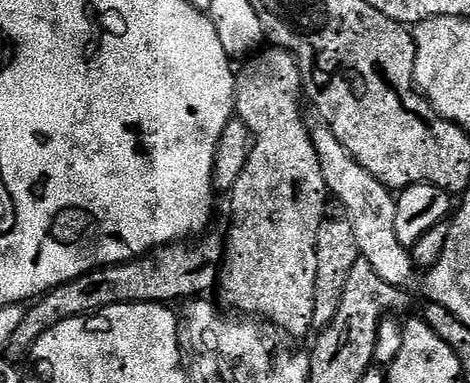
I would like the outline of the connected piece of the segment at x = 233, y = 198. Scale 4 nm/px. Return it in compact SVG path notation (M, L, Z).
M268 50L254 54L245 64L250 63L242 71L240 68L236 72L235 115L245 122L254 141L247 157L247 165L243 173L239 173L228 196L229 207L233 210L233 224L230 225L229 235L225 239L225 262L222 263L221 273L217 277L215 295L221 298L220 306L230 312L273 323L290 335L300 337L313 327L317 234L319 225L327 218L327 188L323 181L323 169L319 169L319 157L315 153L310 124L305 124L305 119L301 116L303 84L297 61L290 52Z

